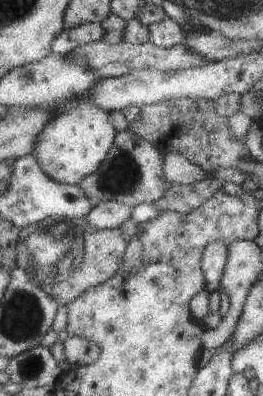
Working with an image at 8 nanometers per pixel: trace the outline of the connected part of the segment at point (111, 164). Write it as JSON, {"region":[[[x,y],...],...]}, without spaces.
{"region":[[[129,128],[119,132],[118,142],[111,150],[110,157],[103,163],[103,167],[82,181],[79,186],[90,195],[96,206],[115,200],[135,207],[149,202],[156,203],[168,192],[164,161],[165,156],[152,143]]]}

